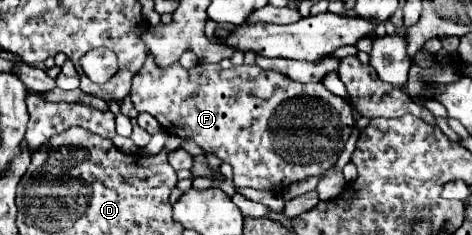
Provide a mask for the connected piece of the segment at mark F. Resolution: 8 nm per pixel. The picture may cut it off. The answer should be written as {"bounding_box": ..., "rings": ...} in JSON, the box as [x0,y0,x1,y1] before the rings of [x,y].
{"bounding_box":[132,55,352,191],"rings":[[[150,55],[144,69],[132,79],[132,103],[140,113],[150,113],[166,133],[182,139],[194,139],[204,151],[218,155],[234,169],[232,183],[236,187],[252,187],[276,191],[306,177],[326,173],[334,163],[334,155],[342,153],[352,131],[352,109],[342,99],[332,95],[322,83],[308,83],[296,89],[296,81],[278,71],[264,71],[258,65],[240,65],[222,69],[220,65],[200,63],[186,71],[180,63],[160,69]]]}

